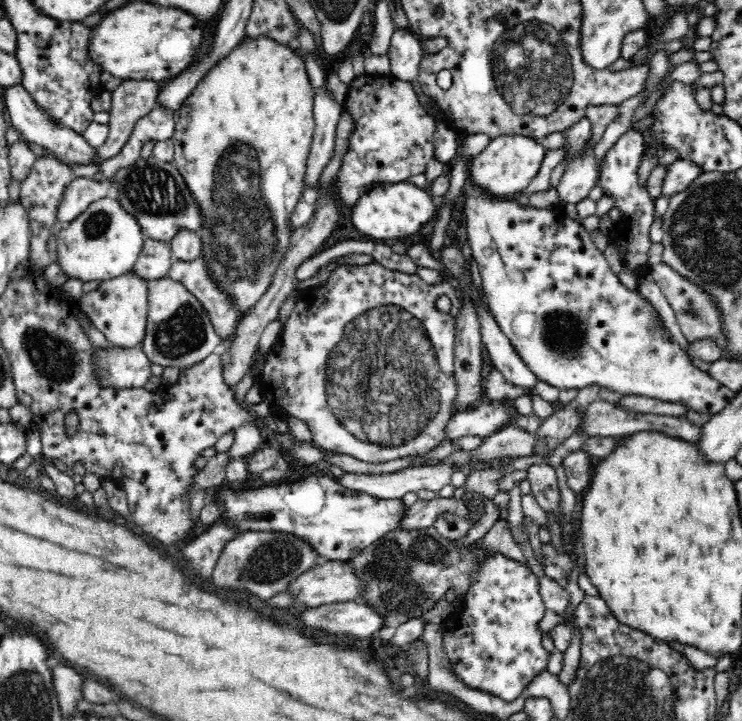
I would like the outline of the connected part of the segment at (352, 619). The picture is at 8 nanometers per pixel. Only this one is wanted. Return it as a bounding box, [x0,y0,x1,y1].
[300,601,384,637]

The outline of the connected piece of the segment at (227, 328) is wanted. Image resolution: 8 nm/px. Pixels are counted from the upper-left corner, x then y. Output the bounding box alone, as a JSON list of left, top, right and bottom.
[167,255,242,343]

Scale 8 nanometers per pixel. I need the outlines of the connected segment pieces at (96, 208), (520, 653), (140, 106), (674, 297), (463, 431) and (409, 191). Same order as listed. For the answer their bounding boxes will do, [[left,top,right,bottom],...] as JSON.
[[56,198,145,284],[441,553,549,702],[90,80,158,166],[649,262,726,351],[444,403,518,440],[349,181,436,243]]

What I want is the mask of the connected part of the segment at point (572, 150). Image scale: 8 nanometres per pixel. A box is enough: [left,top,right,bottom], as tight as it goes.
[560,118,593,168]

